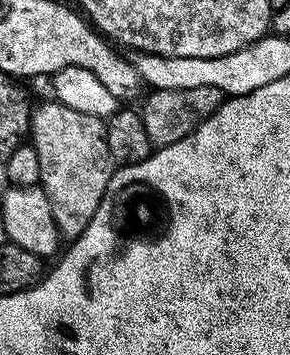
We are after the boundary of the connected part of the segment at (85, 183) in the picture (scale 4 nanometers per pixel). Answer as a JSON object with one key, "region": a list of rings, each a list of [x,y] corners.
{"region":[[[56,99],[48,100],[32,110],[31,144],[39,155],[40,188],[49,197],[51,215],[55,215],[62,238],[72,239],[87,231],[87,223],[91,223],[95,211],[99,211],[107,183],[113,178],[115,162],[109,154],[102,118],[71,111],[71,107]]]}

